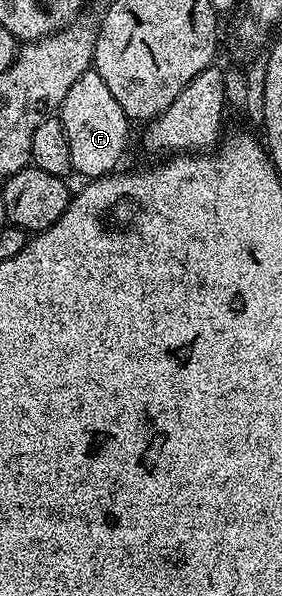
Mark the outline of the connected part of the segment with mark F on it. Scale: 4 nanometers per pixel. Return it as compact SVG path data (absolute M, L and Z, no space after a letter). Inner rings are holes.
M90 71L75 79L71 91L67 91L63 99L59 116L67 135L71 170L74 174L82 173L85 179L96 179L114 172L120 166L117 164L125 153L131 122L97 72Z

